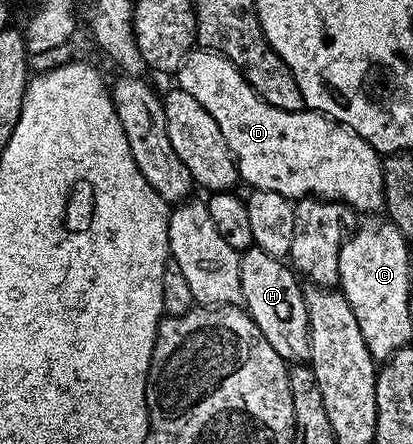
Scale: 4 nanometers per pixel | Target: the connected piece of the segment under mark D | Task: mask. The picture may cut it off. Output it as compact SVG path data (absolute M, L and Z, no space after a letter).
M204 48L194 49L181 63L175 75L176 85L180 89L191 92L211 116L215 116L215 124L219 124L219 132L223 132L223 140L227 140L229 149L237 159L237 173L245 178L254 190L279 192L279 196L290 200L302 198L326 198L329 202L339 202L348 206L350 211L365 216L373 216L385 204L383 196L383 172L381 171L382 155L378 154L367 140L359 137L355 131L332 118L316 113L308 108L299 112L287 112L274 106L268 106L247 84L244 76L228 62L222 54L214 54Z

